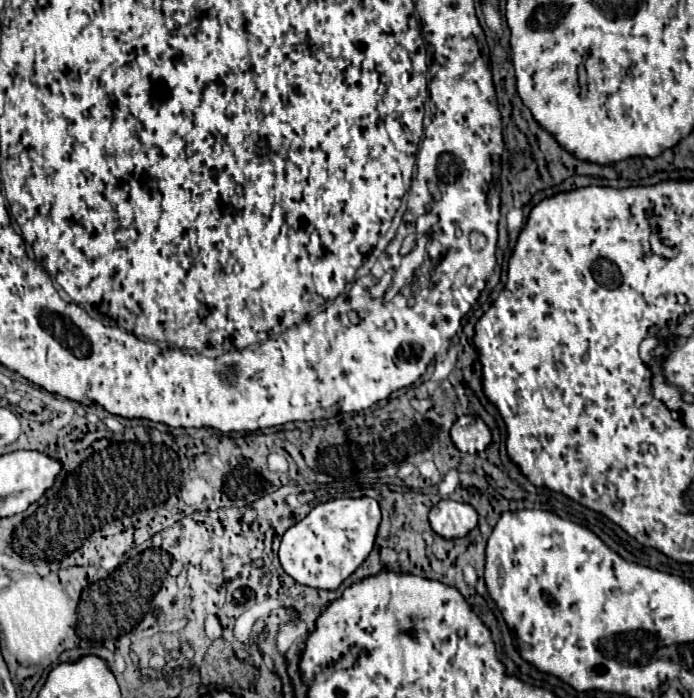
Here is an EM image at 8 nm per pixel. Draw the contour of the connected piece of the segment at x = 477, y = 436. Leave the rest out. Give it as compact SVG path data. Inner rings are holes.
M462 415L454 421L450 429L450 439L462 453L476 453L484 451L488 443L492 441L490 429L480 417L474 415Z

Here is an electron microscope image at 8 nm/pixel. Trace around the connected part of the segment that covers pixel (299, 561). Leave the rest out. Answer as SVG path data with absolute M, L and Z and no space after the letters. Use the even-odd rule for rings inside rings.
M360 497L326 501L284 533L280 543L280 563L300 585L336 591L370 555L378 525L380 507L376 499Z

